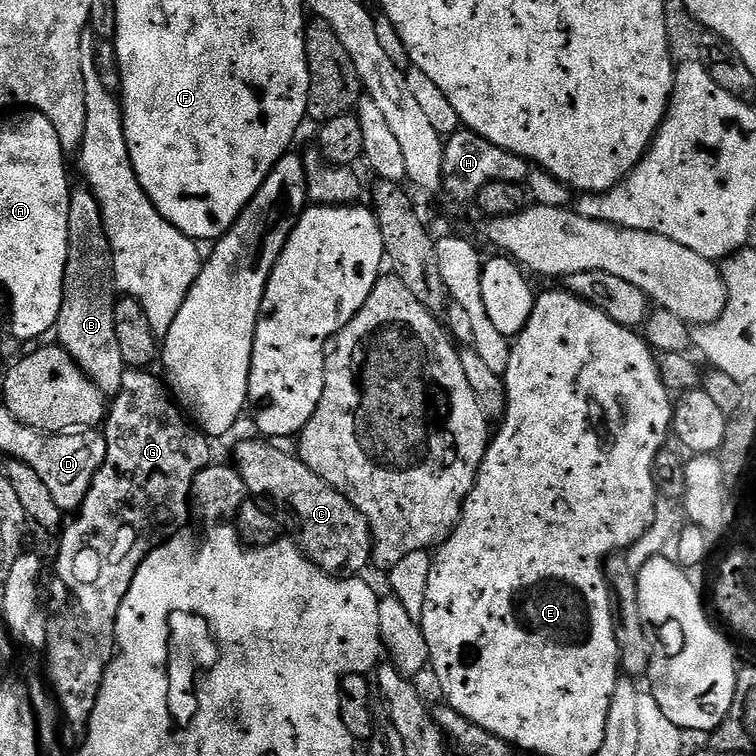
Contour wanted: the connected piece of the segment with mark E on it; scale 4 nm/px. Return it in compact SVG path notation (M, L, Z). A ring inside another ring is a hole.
M564 572L556 576L544 576L544 580L535 580L533 584L524 584L524 588L516 588L516 593L512 595L512 620L516 620L516 628L520 628L520 632L528 632L528 636L536 636L536 640L544 640L544 644L556 644L556 648L568 648L578 643L588 644L588 640L592 640L592 608L588 608L588 596L584 596L584 592L580 592L580 588L572 584L572 580L566 579Z

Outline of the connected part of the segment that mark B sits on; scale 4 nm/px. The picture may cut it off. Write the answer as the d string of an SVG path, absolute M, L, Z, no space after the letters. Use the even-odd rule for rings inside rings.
M73 187L62 310L58 310L54 337L55 343L64 348L70 358L74 358L76 365L108 398L118 394L122 374L126 371L122 350L118 346L118 334L114 330L117 299L118 289L112 274L112 247L106 234L102 210L89 188Z

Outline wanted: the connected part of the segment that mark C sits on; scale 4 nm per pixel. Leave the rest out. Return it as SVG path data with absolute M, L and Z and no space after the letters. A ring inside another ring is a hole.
M255 439L244 440L237 446L234 461L249 493L271 505L296 547L323 572L363 573L360 571L372 564L372 531L364 515L338 490L315 476L299 455L278 450L275 443Z

